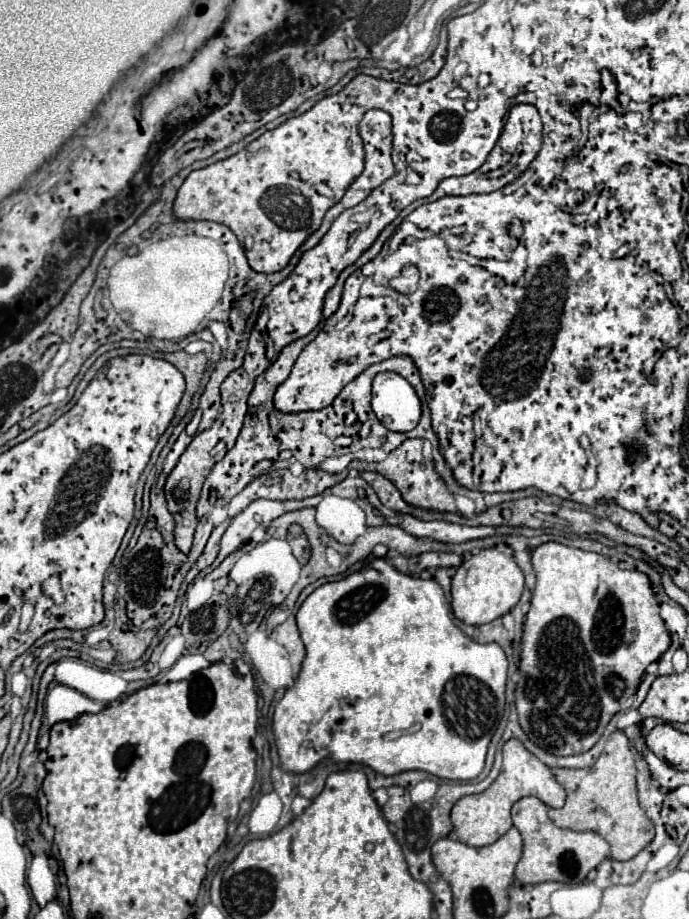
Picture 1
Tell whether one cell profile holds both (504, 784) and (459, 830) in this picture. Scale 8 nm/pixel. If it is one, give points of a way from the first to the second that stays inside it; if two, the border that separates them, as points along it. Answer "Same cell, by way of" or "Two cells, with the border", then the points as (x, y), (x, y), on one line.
Same cell, by way of (489, 817)

